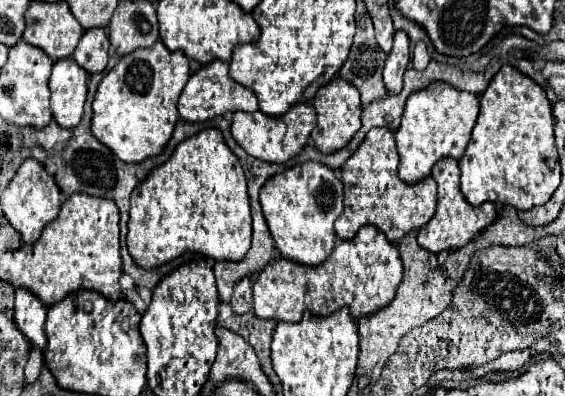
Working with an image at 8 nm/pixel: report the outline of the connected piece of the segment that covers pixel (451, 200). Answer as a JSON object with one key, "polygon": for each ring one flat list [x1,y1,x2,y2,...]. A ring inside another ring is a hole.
{"polygon":[[441,159,433,165,433,179,437,181,439,187,439,201,437,201,437,213,433,215,433,219,423,225,417,233,417,241,419,245,429,251,429,253,441,253,441,251,455,251,463,245,467,245,469,241,473,241,485,227,489,227,497,213,495,213,495,205,487,203,487,205,479,205,473,207,465,201,461,189,459,189,459,165,455,159]]}

